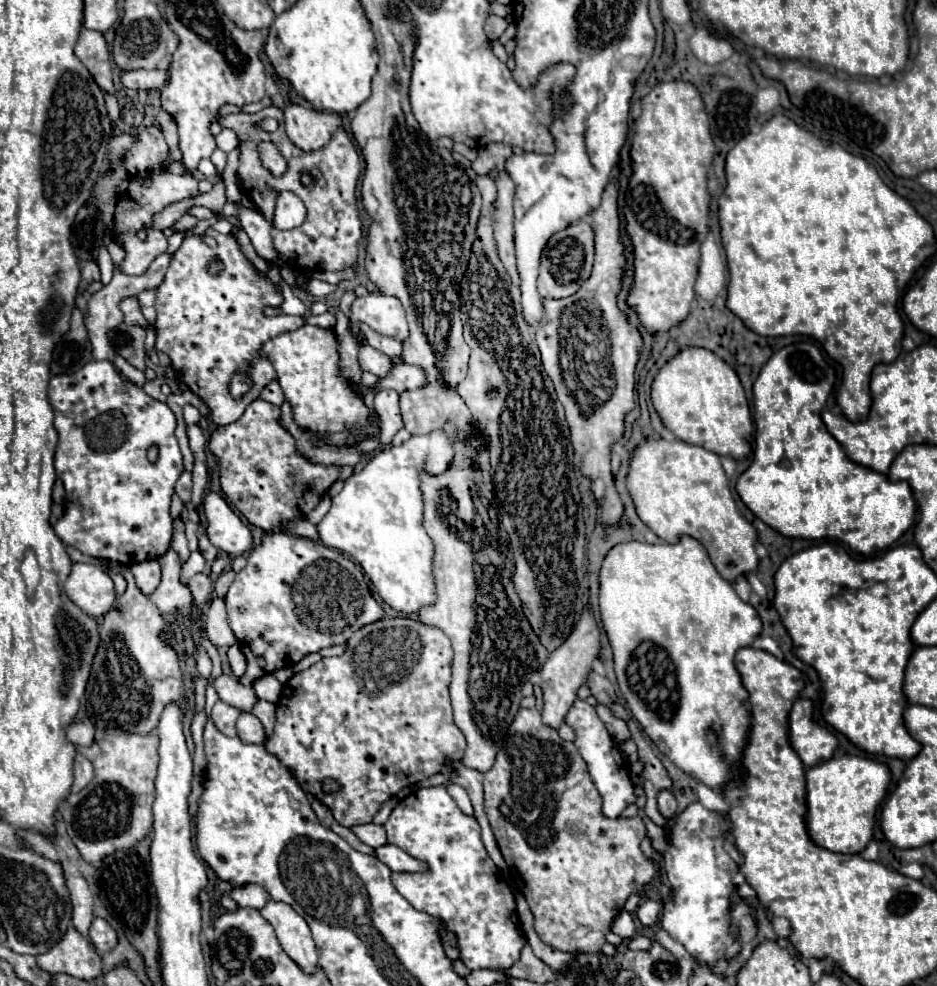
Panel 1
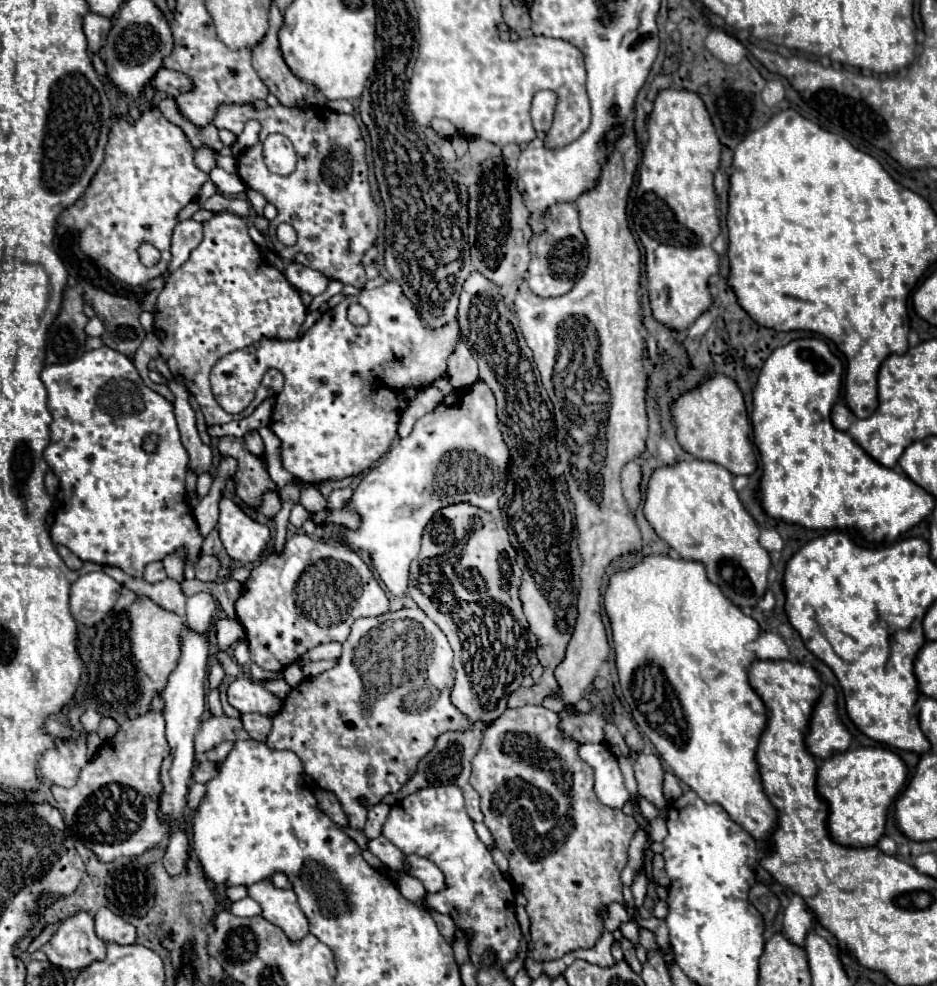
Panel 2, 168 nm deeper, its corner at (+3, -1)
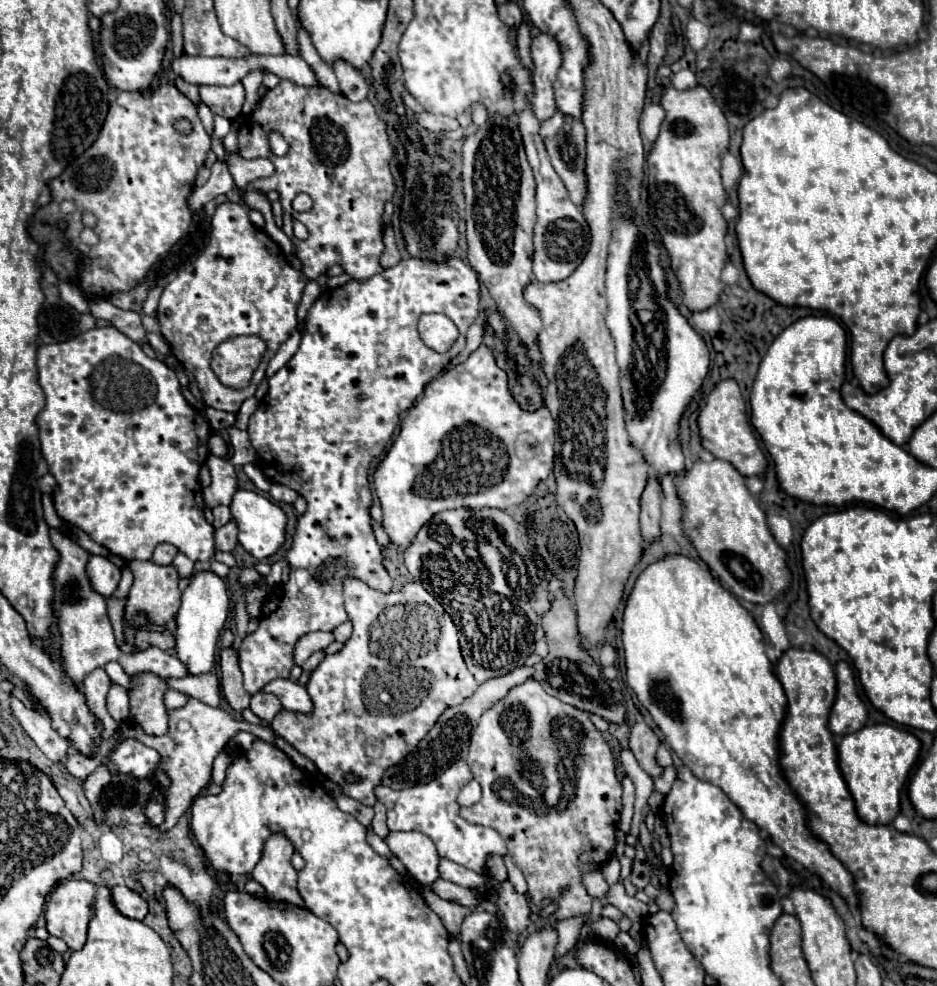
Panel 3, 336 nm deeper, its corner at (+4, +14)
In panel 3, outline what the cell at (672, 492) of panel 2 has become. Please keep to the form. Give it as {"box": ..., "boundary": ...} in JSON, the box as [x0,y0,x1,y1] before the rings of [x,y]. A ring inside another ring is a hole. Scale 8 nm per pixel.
{"box":[675,460,791,604],"boundary":[[[697,460],[693,468],[675,476],[683,502],[683,528],[689,534],[699,558],[719,576],[721,584],[737,598],[753,604],[773,602],[791,586],[787,552],[773,538],[765,512],[749,494],[745,478],[725,460]]]}

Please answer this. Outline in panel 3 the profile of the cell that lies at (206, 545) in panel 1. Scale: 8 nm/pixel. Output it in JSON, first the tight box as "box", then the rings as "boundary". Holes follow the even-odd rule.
{"box":[213,506,231,530],"boundary":[[[215,506],[215,508],[213,508],[213,516],[215,516],[213,526],[215,526],[215,530],[217,530],[217,528],[225,526],[225,524],[231,520],[231,510],[229,510],[229,506]]]}

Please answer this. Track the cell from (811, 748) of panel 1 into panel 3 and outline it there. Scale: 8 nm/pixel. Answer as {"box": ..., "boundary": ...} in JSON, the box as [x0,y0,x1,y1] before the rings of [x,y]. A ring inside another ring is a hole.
{"box":[829,662,867,734],"boundary":[[[839,662],[835,666],[837,674],[837,700],[831,710],[829,718],[829,730],[833,734],[853,734],[861,730],[867,722],[867,706],[861,700],[855,684],[853,670],[847,662]]]}

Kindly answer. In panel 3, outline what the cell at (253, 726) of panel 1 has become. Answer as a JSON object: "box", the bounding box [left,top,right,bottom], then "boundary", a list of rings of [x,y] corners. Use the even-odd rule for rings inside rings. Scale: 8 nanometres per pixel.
{"box":[251,692,283,720],"boundary":[[[257,692],[251,696],[251,710],[263,718],[263,720],[273,720],[275,714],[279,714],[283,710],[281,700],[275,694],[267,694],[267,692]]]}

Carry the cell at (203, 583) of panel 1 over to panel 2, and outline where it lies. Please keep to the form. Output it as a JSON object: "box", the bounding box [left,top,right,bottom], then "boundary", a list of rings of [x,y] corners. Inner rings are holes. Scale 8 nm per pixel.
{"box":[196,555,220,581],"boundary":[[[202,555],[196,563],[196,579],[198,581],[216,581],[216,573],[218,573],[218,567],[220,567],[220,561],[218,557],[206,557]]]}

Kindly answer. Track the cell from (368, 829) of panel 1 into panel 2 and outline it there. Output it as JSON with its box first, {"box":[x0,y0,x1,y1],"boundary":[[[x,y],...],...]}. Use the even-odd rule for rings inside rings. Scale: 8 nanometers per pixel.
{"box":[368,835,406,871],"boundary":[[[380,835],[376,839],[368,839],[368,851],[374,853],[390,869],[396,869],[396,871],[404,871],[406,869],[402,851],[398,851],[384,835]]]}

